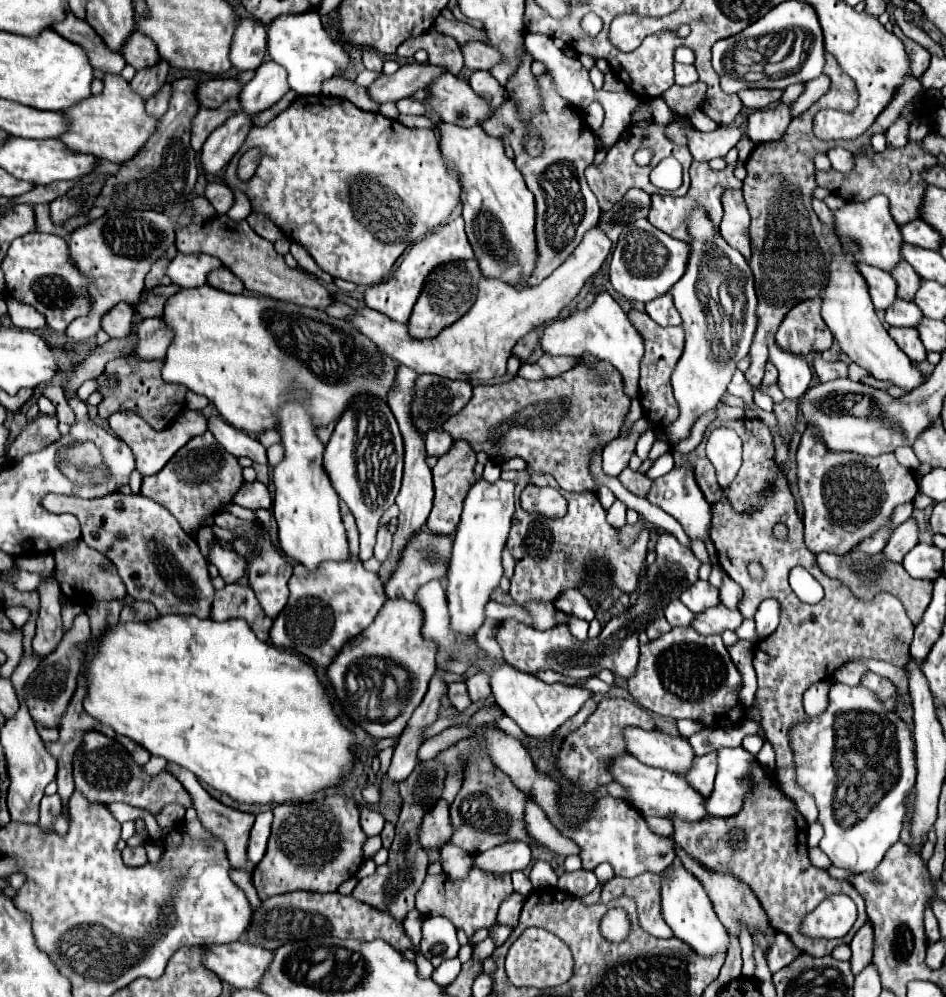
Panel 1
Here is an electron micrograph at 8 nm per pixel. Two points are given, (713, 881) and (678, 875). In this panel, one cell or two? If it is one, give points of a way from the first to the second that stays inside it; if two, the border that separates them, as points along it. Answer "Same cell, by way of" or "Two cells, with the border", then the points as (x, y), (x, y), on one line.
Two cells, with the border (676, 855), (679, 856), (683, 866), (695, 874), (701, 881), (707, 894), (709, 894), (709, 898), (711, 898), (712, 905), (720, 920)

